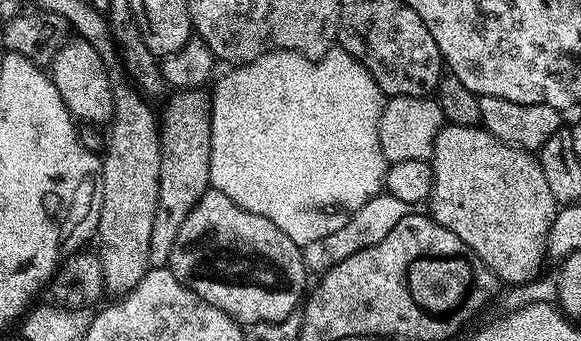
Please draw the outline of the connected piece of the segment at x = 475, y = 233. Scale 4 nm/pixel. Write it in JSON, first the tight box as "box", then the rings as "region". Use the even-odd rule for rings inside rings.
{"box":[429,123,557,285],"region":[[[444,123],[442,130],[437,134],[435,145],[433,146],[433,154],[429,161],[433,170],[433,190],[429,201],[430,215],[438,224],[445,226],[453,234],[457,234],[457,238],[461,238],[461,242],[465,242],[465,246],[469,246],[475,251],[478,263],[484,269],[487,268],[495,276],[500,276],[504,280],[504,285],[513,285],[527,283],[540,275],[543,260],[545,261],[545,249],[547,246],[547,235],[555,221],[555,213],[557,211],[557,201],[553,198],[553,190],[549,190],[549,182],[545,182],[545,170],[541,170],[538,159],[530,151],[522,148],[515,148],[511,144],[506,144],[497,139],[494,134],[488,132],[482,126],[472,126],[470,124],[453,124]]]}

